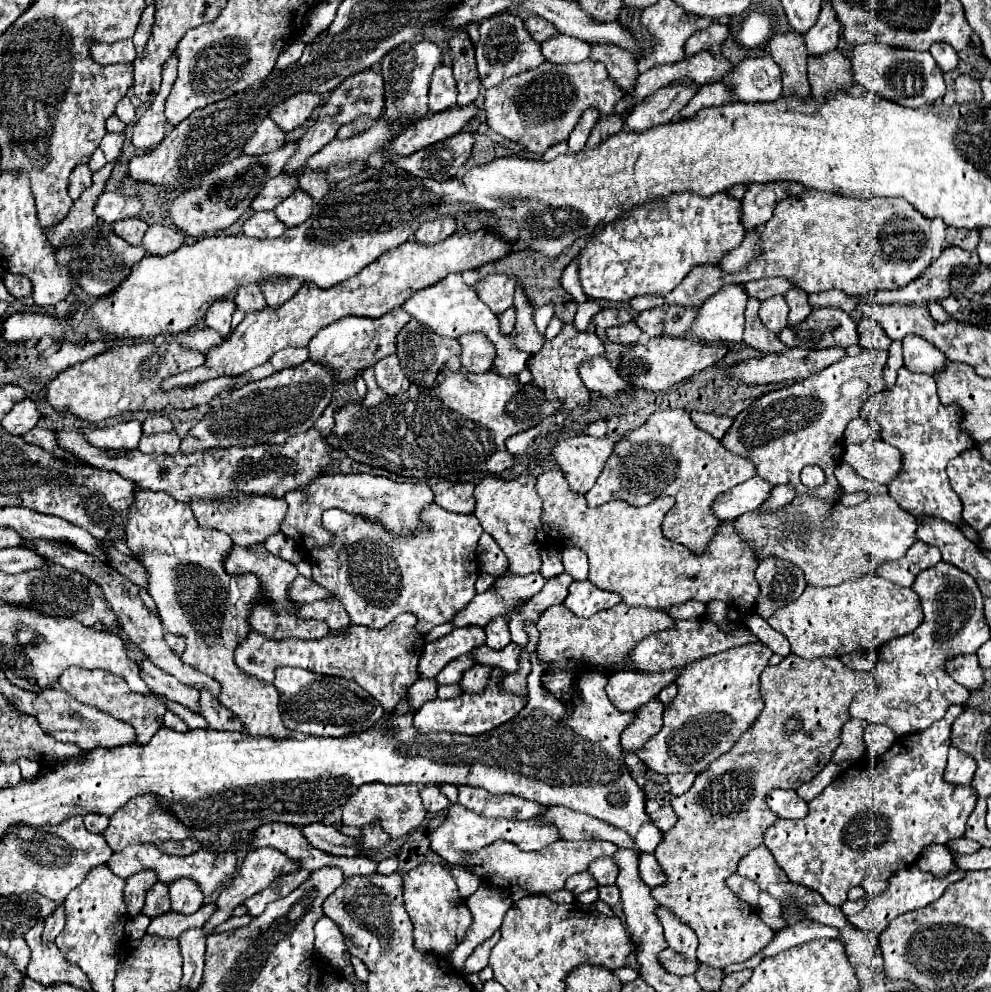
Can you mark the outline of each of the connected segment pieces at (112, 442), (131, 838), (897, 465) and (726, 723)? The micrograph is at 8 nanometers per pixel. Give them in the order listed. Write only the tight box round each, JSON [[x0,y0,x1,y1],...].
[[76,420,142,450],[104,792,192,852],[844,438,904,486],[638,644,772,772]]

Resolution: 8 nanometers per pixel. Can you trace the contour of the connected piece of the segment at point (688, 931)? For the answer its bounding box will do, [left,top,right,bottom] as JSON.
[656,908,698,960]

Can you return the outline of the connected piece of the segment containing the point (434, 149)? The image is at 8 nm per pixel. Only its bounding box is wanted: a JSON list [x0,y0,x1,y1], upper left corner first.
[390,130,474,180]

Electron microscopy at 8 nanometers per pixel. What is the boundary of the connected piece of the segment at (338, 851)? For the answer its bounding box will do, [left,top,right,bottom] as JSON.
[302,822,356,856]

